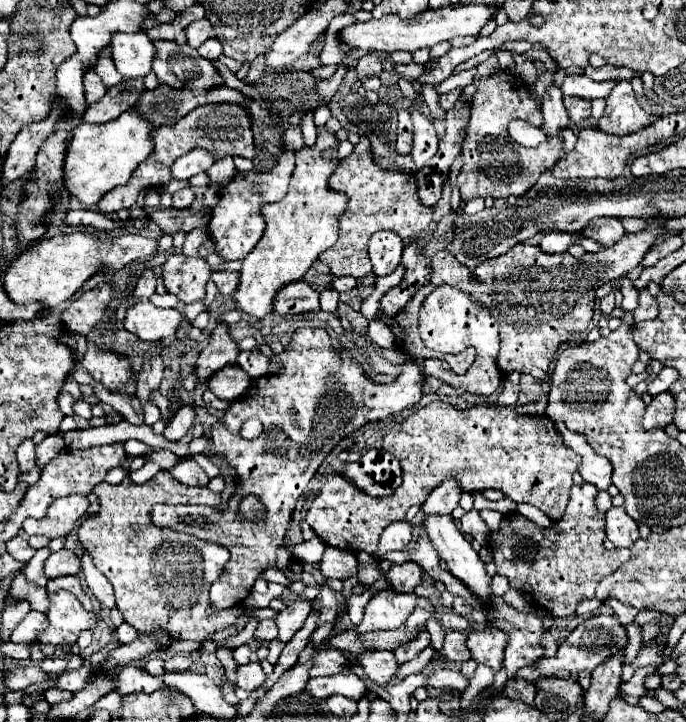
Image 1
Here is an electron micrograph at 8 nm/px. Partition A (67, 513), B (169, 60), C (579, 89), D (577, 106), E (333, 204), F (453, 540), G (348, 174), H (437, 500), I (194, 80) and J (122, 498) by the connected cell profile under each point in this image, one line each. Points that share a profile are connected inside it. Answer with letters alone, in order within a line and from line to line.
A
B I
C
D
E
F
G
H
J

